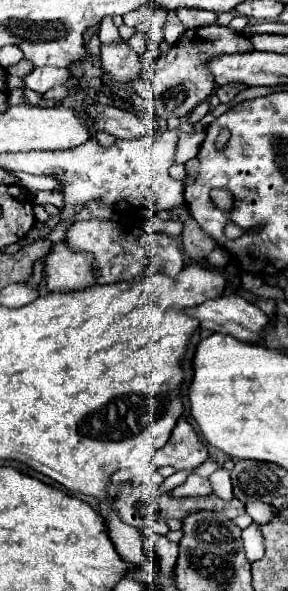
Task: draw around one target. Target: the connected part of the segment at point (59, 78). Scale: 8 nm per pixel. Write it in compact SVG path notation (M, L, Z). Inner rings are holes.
M40 67L40 69L34 69L24 81L26 81L26 89L32 89L36 93L46 93L54 85L62 85L68 77L70 77L68 69Z

